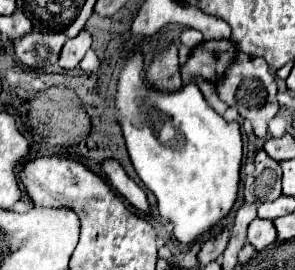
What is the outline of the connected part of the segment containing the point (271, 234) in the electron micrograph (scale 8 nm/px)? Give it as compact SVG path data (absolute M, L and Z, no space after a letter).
M254 219L248 227L248 243L252 243L258 251L266 249L278 239L276 227L272 219Z

